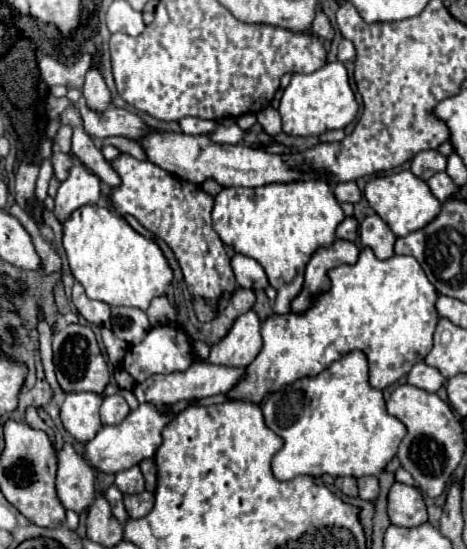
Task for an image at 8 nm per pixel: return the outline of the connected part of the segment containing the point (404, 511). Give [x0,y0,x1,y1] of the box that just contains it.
[388,481,428,527]

